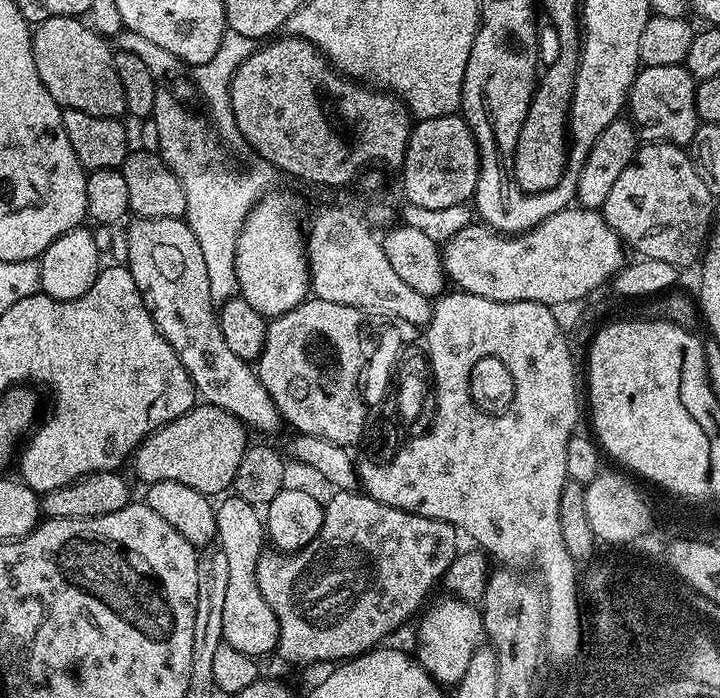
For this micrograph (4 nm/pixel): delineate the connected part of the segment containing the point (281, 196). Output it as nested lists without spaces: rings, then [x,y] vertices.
[[[265,191],[263,193],[263,195],[261,195],[260,201],[257,202],[257,204],[255,204],[253,206],[253,208],[250,210],[250,214],[246,218],[246,222],[244,223],[244,225],[242,226],[242,230],[238,234],[238,246],[234,250],[234,270],[236,271],[236,287],[238,289],[239,299],[245,300],[246,302],[250,302],[250,306],[252,306],[254,308],[254,310],[258,310],[260,312],[260,315],[265,317],[265,318],[275,318],[275,317],[281,316],[282,314],[286,314],[290,310],[294,310],[295,308],[297,308],[299,304],[304,303],[305,300],[309,299],[310,281],[308,278],[308,253],[306,251],[306,236],[305,236],[305,233],[302,231],[302,224],[301,224],[301,228],[300,228],[300,200],[298,197],[295,196],[294,193],[292,193],[292,192],[268,192],[268,191]]]

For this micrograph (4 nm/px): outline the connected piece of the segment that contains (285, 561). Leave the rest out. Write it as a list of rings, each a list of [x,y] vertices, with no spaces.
[[[337,490],[333,500],[324,505],[324,521],[318,530],[318,534],[305,548],[287,554],[279,550],[265,550],[258,558],[256,566],[258,590],[262,590],[262,598],[266,598],[266,602],[270,602],[270,610],[274,610],[274,618],[278,618],[278,642],[276,643],[278,656],[281,656],[288,664],[324,664],[327,660],[343,662],[351,660],[353,656],[361,656],[363,652],[370,652],[381,642],[387,641],[384,639],[391,632],[398,631],[412,615],[415,617],[425,607],[426,601],[429,599],[429,597],[427,598],[428,591],[435,584],[439,585],[443,581],[446,570],[454,562],[458,551],[456,536],[458,537],[456,525],[448,524],[445,520],[426,518],[401,508],[386,506],[374,498],[365,496],[363,491],[360,490],[355,492]]]

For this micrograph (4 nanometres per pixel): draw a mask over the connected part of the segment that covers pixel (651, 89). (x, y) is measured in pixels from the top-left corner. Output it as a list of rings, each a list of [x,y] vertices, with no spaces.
[[[683,64],[674,66],[641,67],[628,91],[627,115],[636,126],[639,139],[644,142],[691,145],[696,129],[702,121],[696,113],[696,85],[698,81]]]

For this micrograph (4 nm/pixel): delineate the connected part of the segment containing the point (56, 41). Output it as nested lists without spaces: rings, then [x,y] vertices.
[[[55,16],[35,25],[30,36],[34,66],[38,66],[42,86],[50,90],[50,98],[61,109],[73,108],[102,118],[120,118],[127,113],[126,94],[122,94],[122,82],[118,82],[118,70],[112,61],[114,52],[108,44],[78,16]]]

